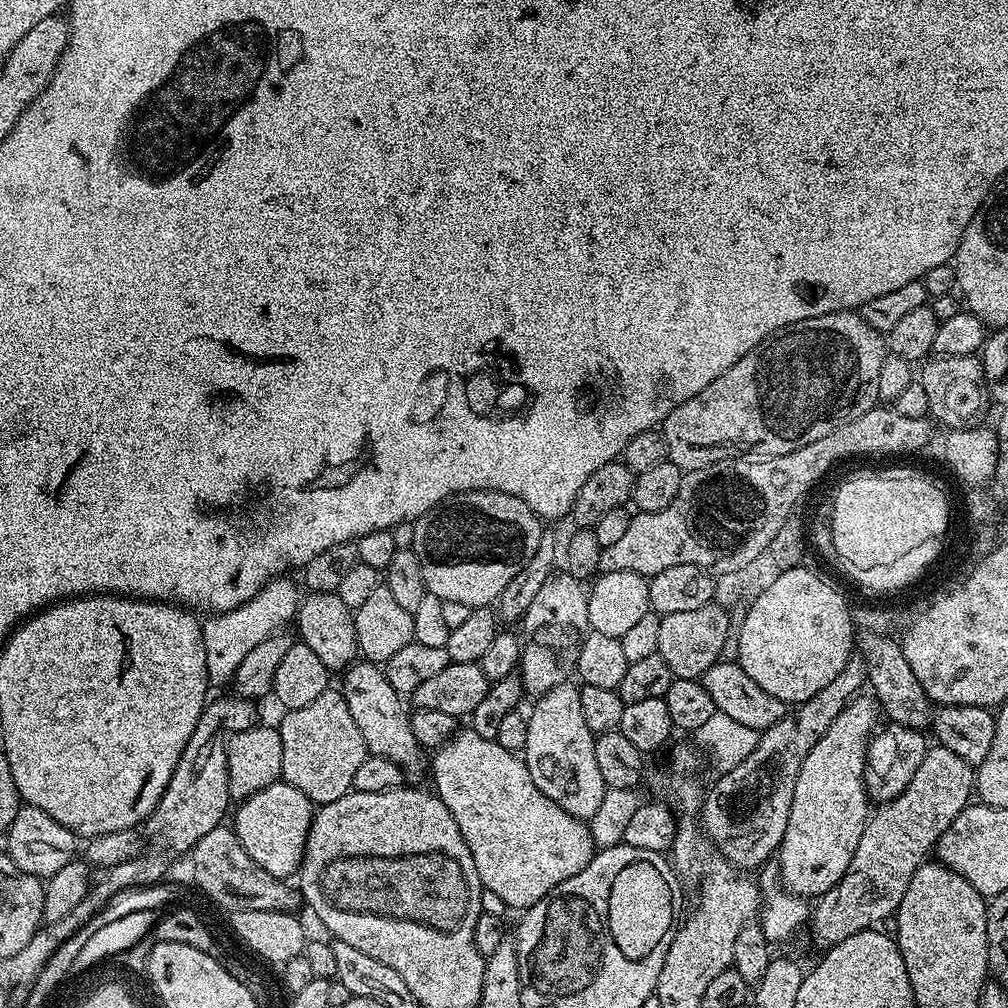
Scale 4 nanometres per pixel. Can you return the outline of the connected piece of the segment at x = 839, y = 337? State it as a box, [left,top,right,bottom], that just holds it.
[662,310,885,472]

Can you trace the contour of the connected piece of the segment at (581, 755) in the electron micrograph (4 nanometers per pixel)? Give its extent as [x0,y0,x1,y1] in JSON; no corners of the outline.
[522,682,605,822]

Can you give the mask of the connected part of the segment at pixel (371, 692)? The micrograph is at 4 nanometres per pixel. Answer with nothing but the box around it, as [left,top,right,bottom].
[343,662,422,773]

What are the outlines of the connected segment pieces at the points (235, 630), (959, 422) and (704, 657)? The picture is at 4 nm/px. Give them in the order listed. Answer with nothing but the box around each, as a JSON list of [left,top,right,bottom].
[[203,578,302,685],[918,355,990,429],[658,602,729,680]]

